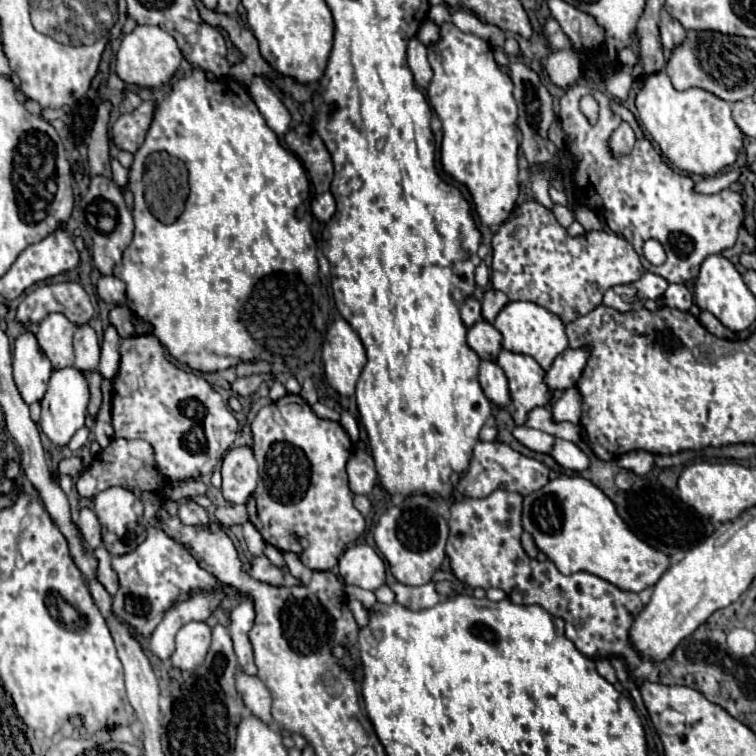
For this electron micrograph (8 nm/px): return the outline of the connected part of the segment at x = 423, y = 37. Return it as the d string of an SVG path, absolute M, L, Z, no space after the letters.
M431 20L425 21L418 31L417 38L426 46L437 42L440 39L438 25Z

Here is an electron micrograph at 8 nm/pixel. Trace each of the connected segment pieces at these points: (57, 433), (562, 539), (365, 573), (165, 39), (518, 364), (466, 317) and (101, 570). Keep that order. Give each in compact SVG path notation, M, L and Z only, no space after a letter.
M62 368L54 370L50 376L48 392L42 400L42 420L40 428L48 436L54 446L68 446L70 438L84 426L86 406L88 406L88 382L84 374L76 368Z
M560 474L558 478L550 480L542 490L536 490L534 494L524 496L522 502L522 528L534 538L538 550L542 550L562 574L574 574L574 572L590 572L596 574L614 586L630 592L640 592L644 586L654 586L658 578L668 568L668 556L660 550L648 546L640 538L636 538L630 528L624 524L624 520L618 516L614 504L610 498L598 490L590 480L582 476L566 476Z
M354 544L340 558L340 574L348 584L376 590L386 580L386 566L368 544Z
M136 26L130 34L124 36L120 50L116 54L116 74L120 80L132 86L140 88L162 88L164 84L170 82L170 78L176 74L180 62L182 62L182 52L176 44L176 40L162 28L158 26Z
M508 350L500 352L498 366L504 370L510 382L512 404L508 406L508 412L518 426L524 426L526 414L530 414L530 410L536 406L546 406L552 398L552 392L544 382L546 372L532 356L514 354Z
M470 296L462 306L462 322L466 324L466 328L470 328L474 322L480 322L480 320L482 320L480 302L474 296Z
M100 546L94 550L94 554L98 558L98 572L96 572L98 580L104 584L104 588L110 594L116 594L118 592L118 576L114 574L114 570L110 566L110 552L104 546Z

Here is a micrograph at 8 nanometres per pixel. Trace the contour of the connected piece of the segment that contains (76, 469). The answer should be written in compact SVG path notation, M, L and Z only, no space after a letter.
M72 456L72 458L64 458L64 460L58 462L58 470L56 470L56 474L58 474L58 476L70 476L70 478L74 480L74 478L78 478L78 476L82 474L82 470L84 470L82 460Z

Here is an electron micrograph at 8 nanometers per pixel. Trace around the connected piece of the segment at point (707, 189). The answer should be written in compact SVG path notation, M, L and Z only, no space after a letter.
M742 166L740 168L734 168L726 174L718 174L718 176L712 176L712 178L696 178L694 180L694 190L698 192L704 192L704 194L716 194L724 188L728 188L728 184L734 184L738 174L740 174Z

